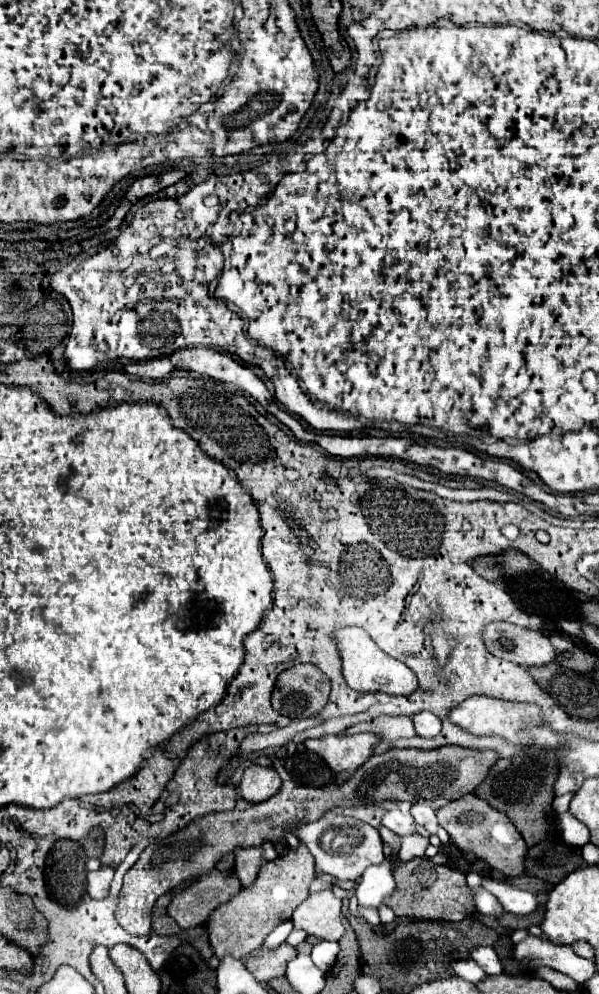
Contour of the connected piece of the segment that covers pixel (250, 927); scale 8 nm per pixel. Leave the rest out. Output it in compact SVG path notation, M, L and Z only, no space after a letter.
M300 845L296 851L288 849L282 857L264 863L250 889L242 889L226 905L220 905L218 911L212 913L208 921L208 931L210 945L214 947L216 957L224 959L226 955L232 955L234 959L240 959L242 955L258 949L264 937L276 925L290 919L294 909L308 899L314 873L314 859L304 845Z

